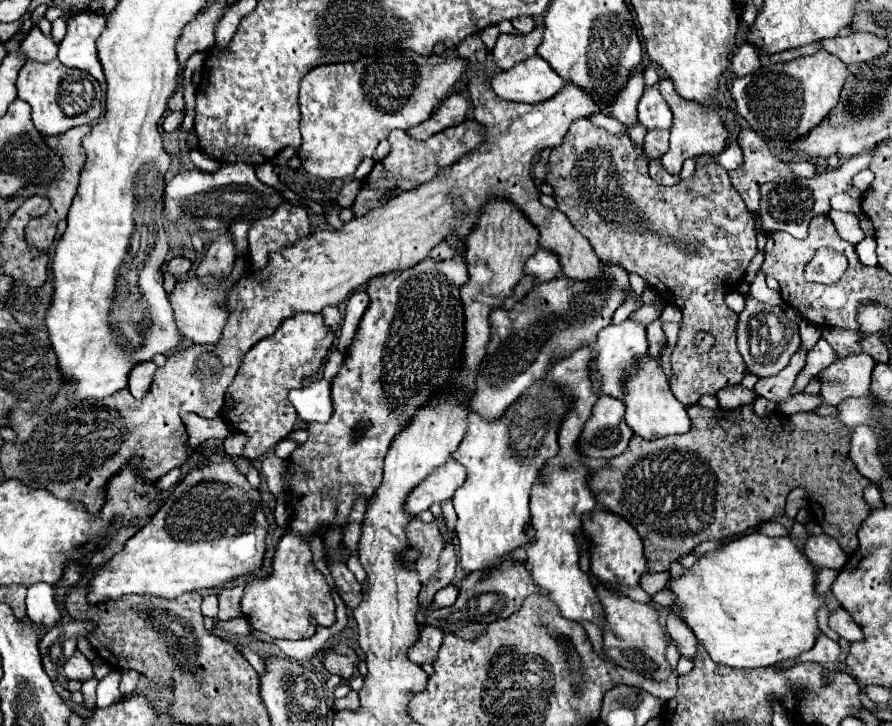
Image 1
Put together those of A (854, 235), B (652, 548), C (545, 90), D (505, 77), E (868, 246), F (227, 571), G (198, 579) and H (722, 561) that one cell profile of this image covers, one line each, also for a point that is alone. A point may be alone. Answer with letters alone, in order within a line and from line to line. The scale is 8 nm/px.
A
B
C D
E
F G
H

